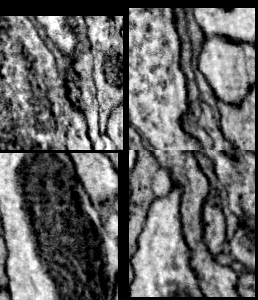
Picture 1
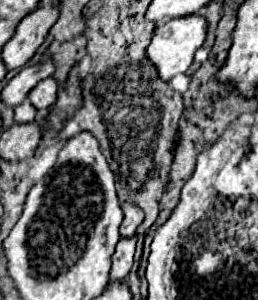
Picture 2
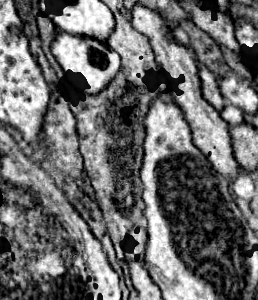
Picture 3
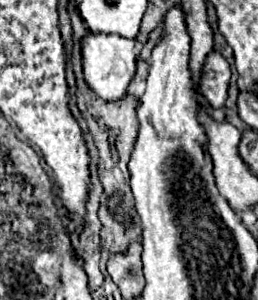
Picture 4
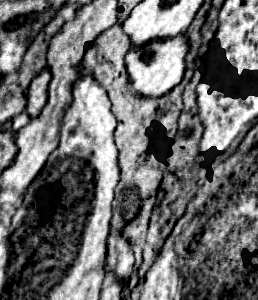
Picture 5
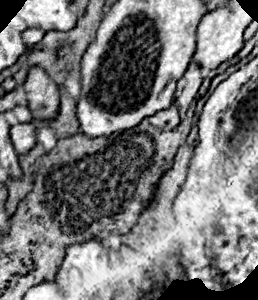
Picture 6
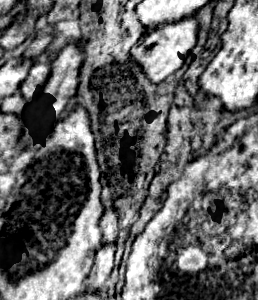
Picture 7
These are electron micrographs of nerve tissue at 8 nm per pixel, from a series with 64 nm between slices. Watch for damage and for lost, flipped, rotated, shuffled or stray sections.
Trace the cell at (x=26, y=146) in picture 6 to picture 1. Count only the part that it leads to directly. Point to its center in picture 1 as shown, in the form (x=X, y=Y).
(x=214, y=220)

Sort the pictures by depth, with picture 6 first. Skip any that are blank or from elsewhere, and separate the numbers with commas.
6, 2, 7, 3, 5, 1, 4

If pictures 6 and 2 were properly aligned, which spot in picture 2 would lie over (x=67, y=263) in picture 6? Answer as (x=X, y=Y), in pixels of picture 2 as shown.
(x=162, y=35)

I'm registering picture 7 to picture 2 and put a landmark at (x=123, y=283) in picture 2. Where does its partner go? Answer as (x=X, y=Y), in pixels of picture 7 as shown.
(x=104, y=276)

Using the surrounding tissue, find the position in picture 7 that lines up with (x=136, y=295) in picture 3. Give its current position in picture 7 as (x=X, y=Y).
(x=105, y=287)

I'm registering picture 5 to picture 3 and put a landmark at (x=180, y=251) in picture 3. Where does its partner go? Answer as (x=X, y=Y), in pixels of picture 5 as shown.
(x=78, y=252)

